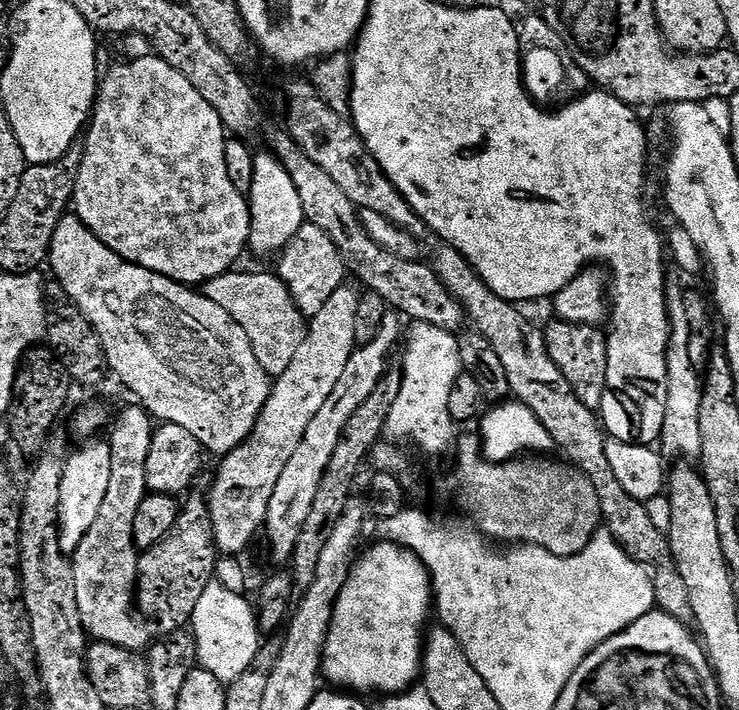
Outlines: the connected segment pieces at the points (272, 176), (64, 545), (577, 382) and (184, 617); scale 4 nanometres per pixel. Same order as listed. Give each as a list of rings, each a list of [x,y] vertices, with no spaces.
[[[271,154],[257,155],[252,161],[254,178],[250,193],[250,207],[252,210],[252,235],[250,237],[251,251],[260,256],[272,256],[284,251],[289,242],[298,234],[298,230],[306,222],[302,202],[298,198],[298,189],[294,187],[294,178],[286,174],[286,170],[275,156]]]
[[[92,438],[81,446],[80,452],[70,455],[64,462],[62,486],[58,490],[58,519],[60,519],[60,549],[65,554],[78,550],[82,538],[86,538],[86,530],[94,526],[94,518],[98,518],[98,509],[102,507],[102,498],[106,498],[106,489],[110,486],[110,443],[107,439]]]
[[[553,319],[549,328],[543,329],[546,350],[550,358],[554,358],[554,366],[562,370],[562,378],[570,382],[578,402],[582,406],[598,410],[606,402],[604,392],[609,391],[606,370],[608,369],[608,342],[609,337],[600,333],[597,326],[586,326],[585,324],[571,324],[565,320]]]
[[[203,495],[191,496],[185,504],[183,501],[180,517],[168,537],[158,542],[158,546],[150,546],[139,553],[134,604],[149,621],[155,624],[156,620],[155,627],[160,627],[161,633],[183,629],[191,621],[198,598],[217,575],[218,549],[216,537],[212,535],[208,501]]]

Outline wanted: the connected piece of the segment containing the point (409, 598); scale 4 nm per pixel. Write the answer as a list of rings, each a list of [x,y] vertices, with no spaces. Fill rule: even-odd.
[[[379,543],[361,551],[349,567],[324,642],[323,679],[352,694],[395,694],[413,687],[422,676],[424,623],[434,612],[432,579],[424,563],[400,544]]]

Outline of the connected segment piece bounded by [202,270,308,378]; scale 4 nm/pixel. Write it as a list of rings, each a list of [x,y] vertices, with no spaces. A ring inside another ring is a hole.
[[[240,271],[224,272],[218,278],[210,278],[202,285],[202,291],[210,302],[222,306],[222,310],[246,330],[246,338],[250,338],[250,346],[254,346],[254,358],[258,358],[258,366],[266,370],[268,377],[281,376],[306,338],[308,320],[298,310],[279,275]]]

